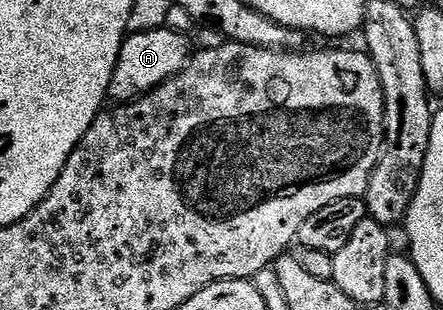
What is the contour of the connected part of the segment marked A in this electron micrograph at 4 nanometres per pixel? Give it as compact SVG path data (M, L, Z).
M170 28L145 31L140 34L128 33L123 39L123 47L117 60L117 68L113 72L110 97L116 103L132 102L147 94L150 90L156 90L165 80L169 80L175 74L179 74L187 66L187 60L193 53L193 47L187 43L183 34L178 34Z

